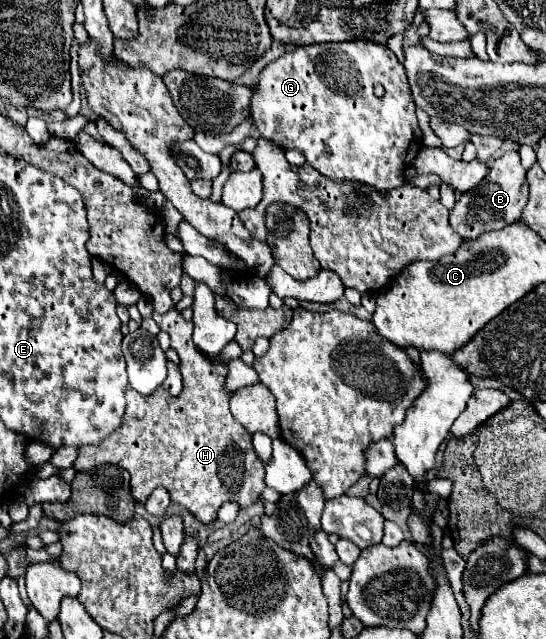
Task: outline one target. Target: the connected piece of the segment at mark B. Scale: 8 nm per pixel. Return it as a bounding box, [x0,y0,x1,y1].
[449,150,527,240]

